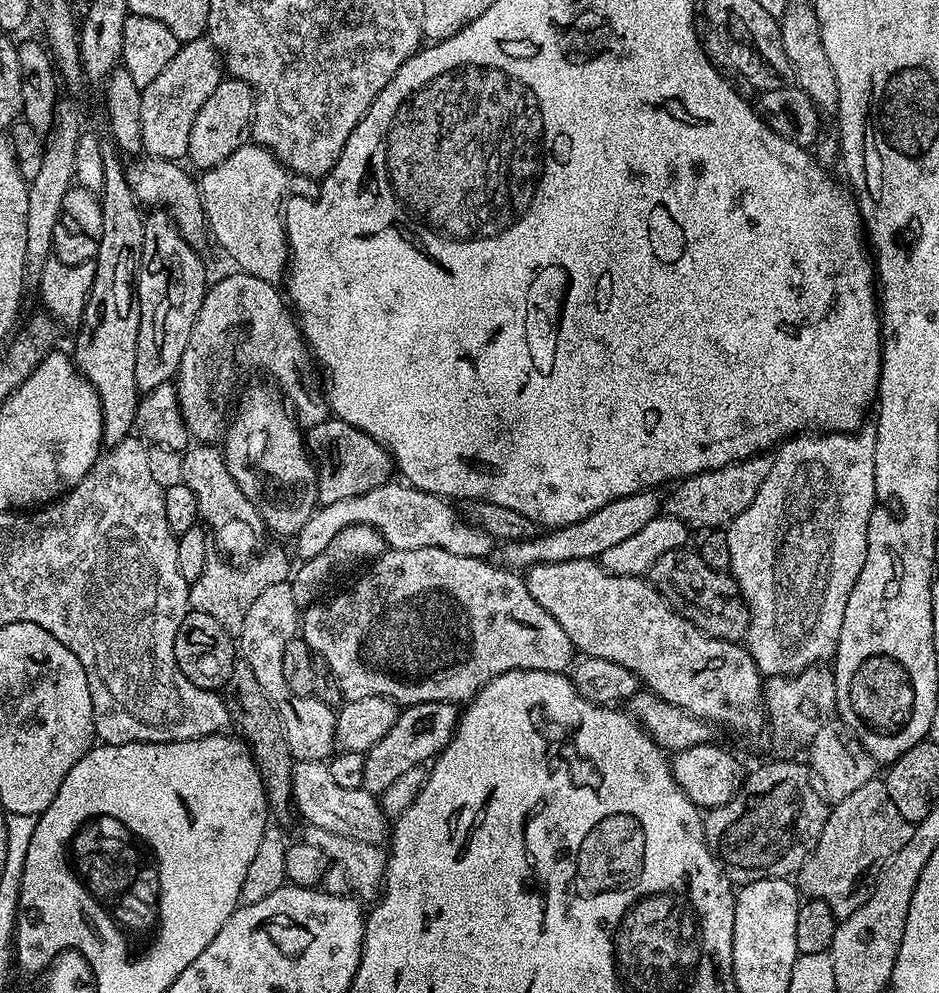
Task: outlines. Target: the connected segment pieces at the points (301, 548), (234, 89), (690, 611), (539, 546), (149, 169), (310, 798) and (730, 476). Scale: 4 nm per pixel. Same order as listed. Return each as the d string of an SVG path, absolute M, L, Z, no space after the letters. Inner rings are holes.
M389 482L378 486L374 490L366 490L366 494L358 494L358 498L342 498L342 502L320 504L316 511L312 513L310 522L306 522L306 526L302 526L302 530L296 533L294 537L296 552L300 555L299 559L306 561L318 558L318 554L322 554L322 550L326 550L326 546L330 546L330 542L334 542L334 538L338 534L342 534L342 530L346 530L346 526L354 526L355 524L370 526L381 536L389 549L422 550L423 548L437 548L438 550L446 550L446 554L469 556L470 558L488 558L493 555L494 541L492 536L486 534L486 530L469 524L457 509L455 512L444 501L447 499L443 495L434 492L423 492L407 482L396 483Z
M231 78L221 79L214 94L210 94L206 102L202 102L202 110L198 110L198 118L194 118L194 126L190 126L187 159L192 160L194 167L207 170L218 166L218 162L234 154L234 150L249 143L255 101L252 87L246 82Z
M687 547L675 548L662 554L648 573L646 579L666 598L666 602L680 616L685 616L695 628L701 628L707 636L719 640L740 642L748 634L748 604L742 598L736 580L728 572L710 570L702 562L699 551L688 552Z
M656 490L630 494L626 498L606 502L606 506L594 510L594 514L590 514L570 526L545 531L529 540L505 540L495 549L495 559L509 570L527 570L550 562L596 560L606 550L610 550L610 546L615 546L625 538L638 534L638 530L642 530L642 526L646 526L646 522L661 515L662 496L660 500L660 494Z
M145 157L138 158L138 160L127 165L125 172L127 174L127 182L131 188L131 192L135 194L137 201L144 206L152 208L163 208L169 213L169 216L175 221L179 228L179 232L184 238L186 238L189 245L195 248L202 247L204 240L207 241L208 231L207 231L207 220L205 218L205 210L201 202L201 192L199 188L199 183L197 179L193 178L182 168L177 161L162 160L156 157Z
M302 760L295 765L293 802L297 813L303 818L305 816L308 824L330 830L330 834L342 834L342 838L354 838L358 842L377 846L383 845L389 839L390 820L380 808L379 799L364 787L346 790L346 786L335 784L327 763Z
M757 454L748 460L739 460L730 466L722 466L718 470L703 472L697 476L688 476L679 481L671 489L672 497L667 497L667 515L678 518L689 529L696 530L720 530L731 524L746 506L754 502L754 494L766 482L766 474L770 474L770 466L773 457L768 454ZM676 488L676 489L675 489Z

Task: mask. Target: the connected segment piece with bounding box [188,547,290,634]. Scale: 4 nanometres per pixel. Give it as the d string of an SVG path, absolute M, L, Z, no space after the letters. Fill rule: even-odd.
M267 548L243 566L233 566L219 551L209 550L204 573L191 581L188 590L189 609L210 614L210 618L216 619L226 631L239 634L242 622L246 622L246 610L250 610L250 605L258 599L258 594L270 586L285 583L290 576L287 554L280 548Z

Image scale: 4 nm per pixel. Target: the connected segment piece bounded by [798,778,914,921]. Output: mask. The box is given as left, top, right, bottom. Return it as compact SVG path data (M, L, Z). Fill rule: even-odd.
M873 778L870 782L866 782L866 786L858 786L854 794L846 794L846 798L831 805L826 826L822 826L822 834L814 850L806 858L798 873L799 891L805 897L826 902L826 906L830 906L830 910L836 915L837 921L848 920L850 914L854 914L854 910L858 910L862 903L862 892L860 896L859 890L856 889L860 884L860 876L867 874L871 864L879 865L881 862L887 862L894 853L902 850L902 846L910 842L913 827L909 820L902 818L902 814L894 806L883 779Z

